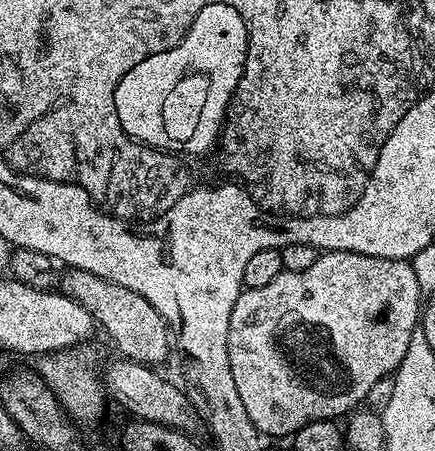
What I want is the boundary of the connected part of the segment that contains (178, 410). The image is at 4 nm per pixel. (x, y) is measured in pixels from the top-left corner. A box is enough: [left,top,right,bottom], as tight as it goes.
[101,359,197,431]

